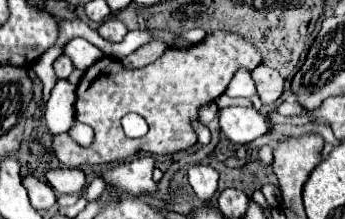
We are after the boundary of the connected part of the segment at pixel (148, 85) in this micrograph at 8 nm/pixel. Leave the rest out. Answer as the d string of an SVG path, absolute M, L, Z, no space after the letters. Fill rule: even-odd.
M215 31L213 35L207 37L207 41L201 41L197 45L189 47L189 49L167 49L157 61L153 61L151 65L147 65L143 69L127 69L127 67L121 65L119 59L103 57L83 73L83 77L77 85L75 117L81 123L87 123L87 125L93 127L93 131L95 131L93 145L89 149L83 149L69 135L63 133L53 138L52 151L61 163L65 163L69 167L79 167L83 163L125 161L139 151L153 153L153 155L163 155L163 153L175 153L175 151L187 149L187 147L195 145L195 141L197 141L197 135L191 129L191 119L197 119L197 109L203 103L215 101L227 89L227 85L229 85L233 73L237 71L237 67L247 67L251 71L257 65L261 65L259 51L251 43L243 41L241 37L237 37L233 33L225 33L225 31ZM125 113L139 113L141 117L145 117L145 121L149 123L149 133L143 139L125 137L125 133L121 129L121 117Z

